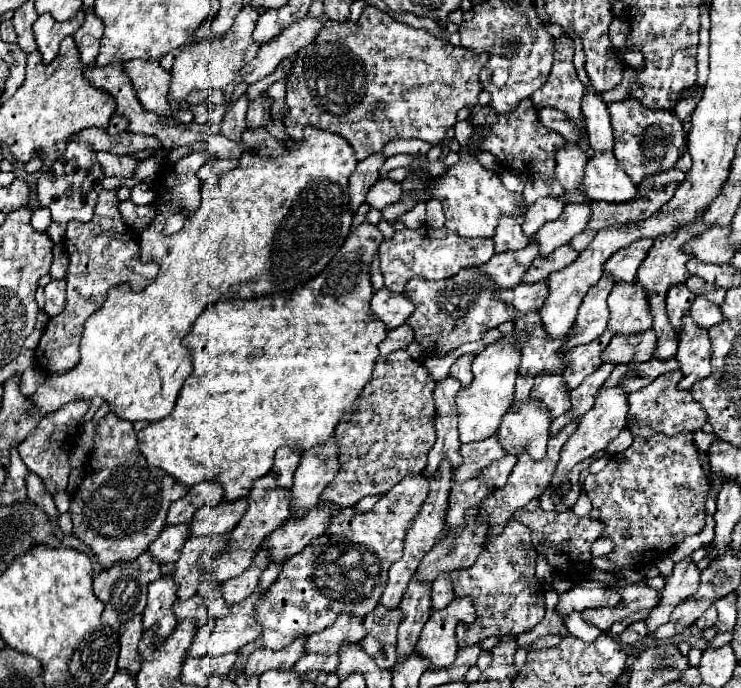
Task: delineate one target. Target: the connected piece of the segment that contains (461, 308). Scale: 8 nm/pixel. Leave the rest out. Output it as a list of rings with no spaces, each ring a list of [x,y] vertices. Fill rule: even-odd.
[[[476,266],[462,268],[458,274],[446,280],[428,282],[420,276],[406,284],[406,296],[412,300],[416,310],[406,320],[414,328],[414,340],[432,354],[454,350],[466,342],[480,340],[490,328],[498,328],[502,322],[514,322],[516,310],[504,300],[494,296],[494,280],[486,278]]]

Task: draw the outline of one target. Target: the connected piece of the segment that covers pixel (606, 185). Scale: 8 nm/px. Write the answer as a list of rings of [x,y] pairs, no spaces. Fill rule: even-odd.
[[[612,152],[590,154],[578,190],[590,200],[606,202],[628,202],[636,194],[634,182],[626,176],[622,166],[618,166]]]

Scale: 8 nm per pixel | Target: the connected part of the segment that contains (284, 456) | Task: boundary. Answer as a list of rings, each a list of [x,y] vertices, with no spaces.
[[[278,448],[276,450],[276,458],[274,458],[274,472],[278,474],[278,484],[282,488],[290,488],[292,486],[292,478],[294,478],[294,472],[298,468],[298,462],[300,462],[300,454],[294,450],[294,448]]]

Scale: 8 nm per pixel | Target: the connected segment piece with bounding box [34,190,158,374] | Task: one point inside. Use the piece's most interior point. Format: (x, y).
(104, 253)

